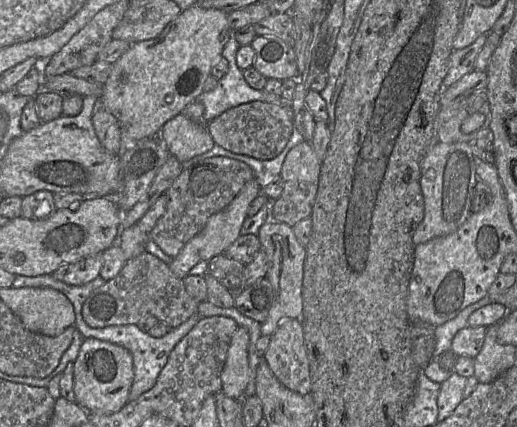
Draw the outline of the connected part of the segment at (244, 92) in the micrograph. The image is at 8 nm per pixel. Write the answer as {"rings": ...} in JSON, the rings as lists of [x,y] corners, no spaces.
{"rings":[[[230,30],[230,38],[222,51],[222,57],[227,59],[229,65],[227,73],[218,80],[213,90],[203,92],[195,99],[205,107],[203,123],[210,122],[228,109],[252,101],[286,105],[280,96],[270,94],[264,89],[254,89],[246,82],[243,70],[236,62],[239,48],[240,44],[236,40],[235,30]]]}

